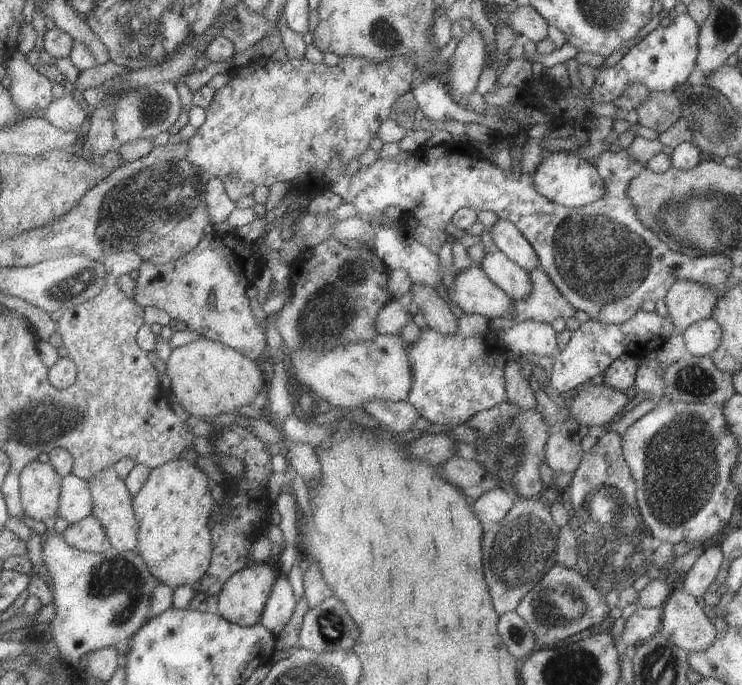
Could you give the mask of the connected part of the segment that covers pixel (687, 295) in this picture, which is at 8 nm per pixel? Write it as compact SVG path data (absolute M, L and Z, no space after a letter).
M680 280L673 284L663 300L675 330L683 334L694 322L712 317L718 298L718 294L704 284Z

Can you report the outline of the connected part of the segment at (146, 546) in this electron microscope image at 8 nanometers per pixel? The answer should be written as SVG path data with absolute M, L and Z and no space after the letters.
M184 458L169 461L151 470L144 487L133 498L134 513L140 526L137 554L160 583L175 590L180 586L195 585L204 577L211 564L213 543L207 521L216 501L211 496L208 478L196 464Z

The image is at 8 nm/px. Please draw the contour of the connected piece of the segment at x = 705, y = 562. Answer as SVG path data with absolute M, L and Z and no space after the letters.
M720 545L706 549L688 570L684 590L696 599L704 597L708 590L714 588L716 576L724 559Z

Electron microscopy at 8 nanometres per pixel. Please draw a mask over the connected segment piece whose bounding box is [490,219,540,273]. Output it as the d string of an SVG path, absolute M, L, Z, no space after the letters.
M499 220L490 228L493 242L510 260L516 262L526 273L532 273L539 265L539 259L527 238L509 220Z

